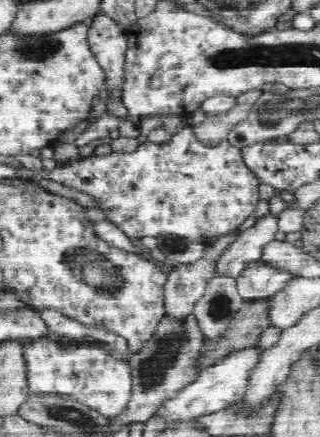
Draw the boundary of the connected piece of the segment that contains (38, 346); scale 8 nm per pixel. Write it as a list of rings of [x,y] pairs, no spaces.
[[[50,338],[34,339],[23,347],[27,361],[30,393],[71,396],[75,401],[96,409],[101,415],[115,417],[127,409],[132,397],[132,373],[126,360],[113,358],[99,345],[63,347]]]

